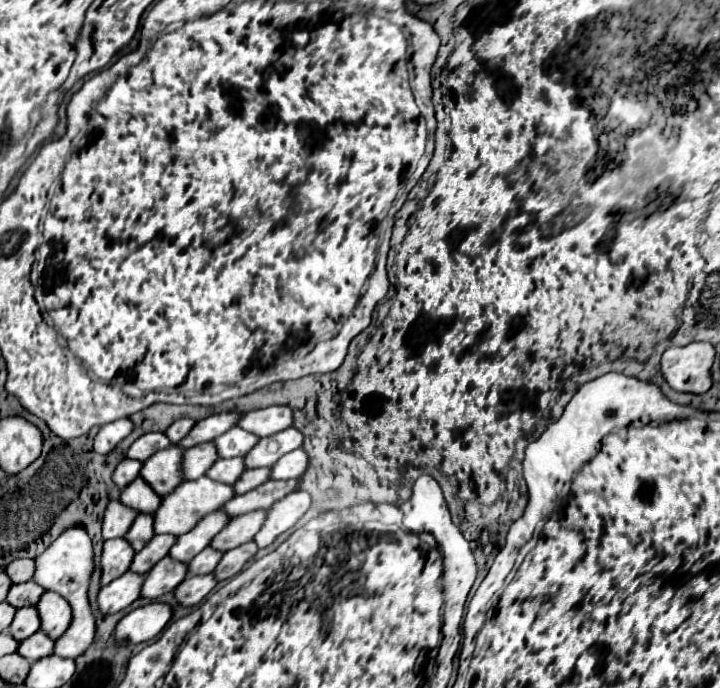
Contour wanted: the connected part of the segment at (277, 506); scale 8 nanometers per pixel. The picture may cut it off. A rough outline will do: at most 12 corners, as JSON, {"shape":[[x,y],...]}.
{"shape":[[304,491],[288,493],[268,511],[254,535],[268,547],[288,531],[310,507]]}

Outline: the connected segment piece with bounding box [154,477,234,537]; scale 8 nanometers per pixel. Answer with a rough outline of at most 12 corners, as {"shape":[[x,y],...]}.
{"shape":[[208,477],[180,483],[162,497],[154,533],[190,531],[218,511],[232,485]]}

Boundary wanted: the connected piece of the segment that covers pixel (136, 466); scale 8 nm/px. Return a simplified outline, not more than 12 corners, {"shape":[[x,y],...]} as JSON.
{"shape":[[122,459],[114,483],[124,489],[140,473],[140,461]]}

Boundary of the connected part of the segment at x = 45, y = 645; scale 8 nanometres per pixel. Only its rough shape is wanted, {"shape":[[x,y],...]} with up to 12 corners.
{"shape":[[36,631],[18,645],[30,663],[52,655],[52,639]]}

